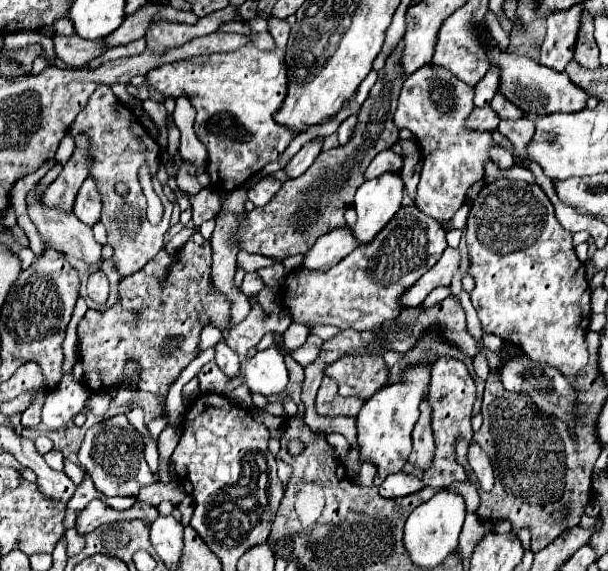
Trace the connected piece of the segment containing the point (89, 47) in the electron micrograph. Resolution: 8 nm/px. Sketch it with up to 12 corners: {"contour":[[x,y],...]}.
{"contour":[[53,37],[57,59],[73,69],[103,55],[103,39]]}

